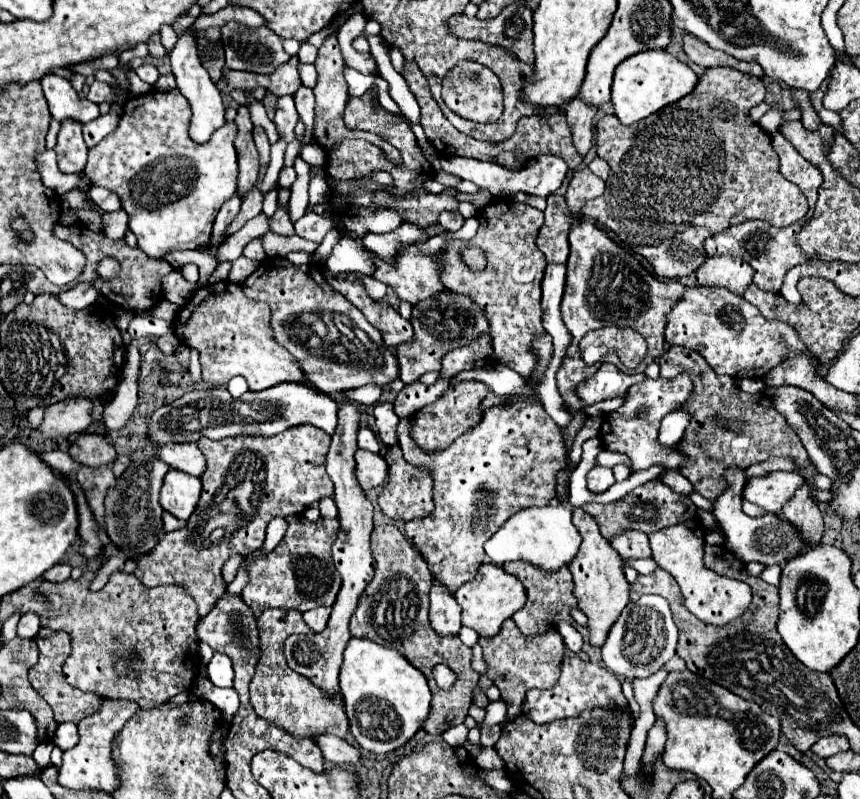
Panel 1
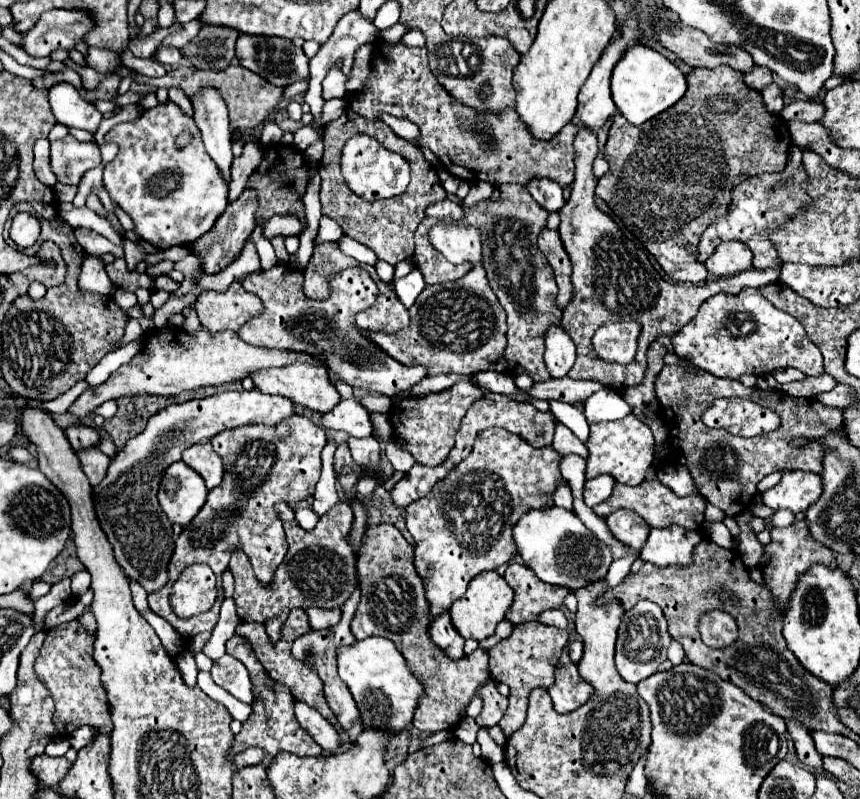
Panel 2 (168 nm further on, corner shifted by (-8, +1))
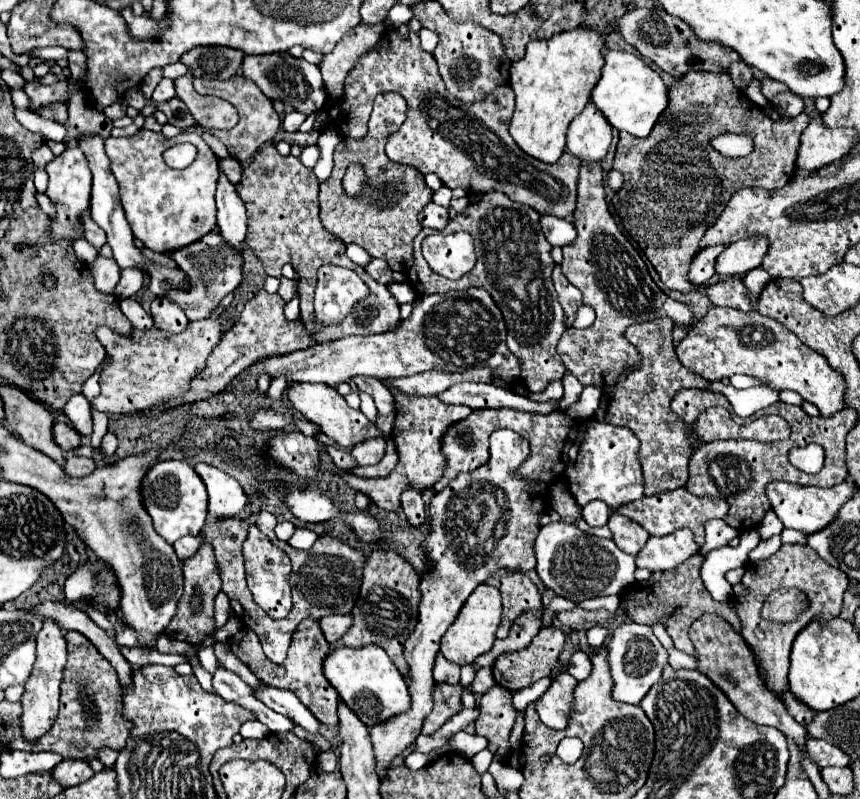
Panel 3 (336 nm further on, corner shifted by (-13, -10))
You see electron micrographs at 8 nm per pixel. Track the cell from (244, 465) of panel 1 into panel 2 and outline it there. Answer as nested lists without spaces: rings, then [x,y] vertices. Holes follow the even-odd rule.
[[[296,415],[288,421],[282,421],[276,429],[266,425],[244,425],[222,431],[214,435],[210,443],[224,461],[224,479],[208,493],[204,507],[176,539],[176,547],[168,563],[168,583],[148,595],[150,609],[172,623],[172,627],[186,637],[214,629],[220,605],[224,601],[222,573],[228,569],[228,559],[234,551],[242,549],[250,557],[256,577],[260,577],[264,585],[272,581],[276,567],[288,551],[284,527],[280,525],[280,517],[274,511],[274,503],[302,503],[314,495],[322,471],[320,453],[326,445],[326,431],[312,419]],[[192,563],[208,563],[212,567],[218,577],[218,599],[212,605],[212,611],[200,613],[192,619],[180,619],[168,605],[168,595],[176,577]]]

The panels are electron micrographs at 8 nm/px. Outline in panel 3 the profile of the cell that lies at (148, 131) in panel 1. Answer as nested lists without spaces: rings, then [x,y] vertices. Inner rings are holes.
[[[139,130],[139,134],[135,136],[125,136],[125,138],[107,138],[105,140],[105,152],[111,160],[111,172],[119,184],[119,192],[121,192],[121,204],[125,210],[125,216],[133,228],[135,238],[139,238],[149,250],[153,252],[173,252],[181,246],[193,244],[195,240],[203,238],[205,234],[209,234],[215,228],[215,188],[217,188],[217,178],[219,178],[219,170],[217,170],[217,158],[211,152],[211,148],[203,142],[201,136],[197,134],[179,134],[175,138],[163,138],[157,132],[151,130]],[[175,144],[195,144],[197,146],[197,158],[193,160],[193,164],[189,164],[183,170],[173,170],[165,164],[163,160],[163,152]]]

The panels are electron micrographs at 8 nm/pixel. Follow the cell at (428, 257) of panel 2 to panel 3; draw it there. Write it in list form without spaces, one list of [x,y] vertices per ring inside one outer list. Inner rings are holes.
[[[487,192],[479,202],[469,204],[443,228],[443,232],[467,230],[471,234],[477,252],[475,268],[457,282],[435,274],[421,256],[421,240],[433,232],[437,234],[437,230],[423,228],[413,240],[415,262],[407,274],[411,288],[419,296],[467,290],[471,286],[485,288],[503,312],[507,324],[507,346],[521,362],[521,380],[529,392],[541,392],[551,380],[563,378],[567,372],[565,364],[555,352],[555,346],[565,332],[563,308],[557,302],[557,292],[551,282],[551,270],[555,266],[551,260],[551,244],[545,240],[539,220],[541,216],[533,208],[513,202],[501,192]],[[503,248],[507,252],[501,252]]]

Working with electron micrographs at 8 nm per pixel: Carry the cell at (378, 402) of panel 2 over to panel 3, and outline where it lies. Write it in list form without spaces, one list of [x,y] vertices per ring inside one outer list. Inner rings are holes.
[[[359,392],[359,398],[361,398],[361,412],[369,418],[369,420],[375,420],[375,404],[373,404],[373,398],[365,392]]]

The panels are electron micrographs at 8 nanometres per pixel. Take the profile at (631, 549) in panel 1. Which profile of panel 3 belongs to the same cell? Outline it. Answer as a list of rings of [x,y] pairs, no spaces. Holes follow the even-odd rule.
[[[617,512],[609,514],[609,530],[613,532],[613,542],[617,544],[617,548],[621,548],[627,554],[637,556],[637,552],[645,546],[649,532],[645,532],[645,528],[641,528],[639,524],[633,524],[633,520],[629,520],[627,516],[621,516]]]

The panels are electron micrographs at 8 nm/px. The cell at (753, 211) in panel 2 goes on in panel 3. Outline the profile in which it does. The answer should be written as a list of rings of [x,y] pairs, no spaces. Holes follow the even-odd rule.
[[[717,246],[717,248],[707,248],[705,252],[699,252],[689,268],[687,280],[693,286],[703,286],[709,282],[709,278],[715,274],[715,258],[725,250],[725,246]]]

